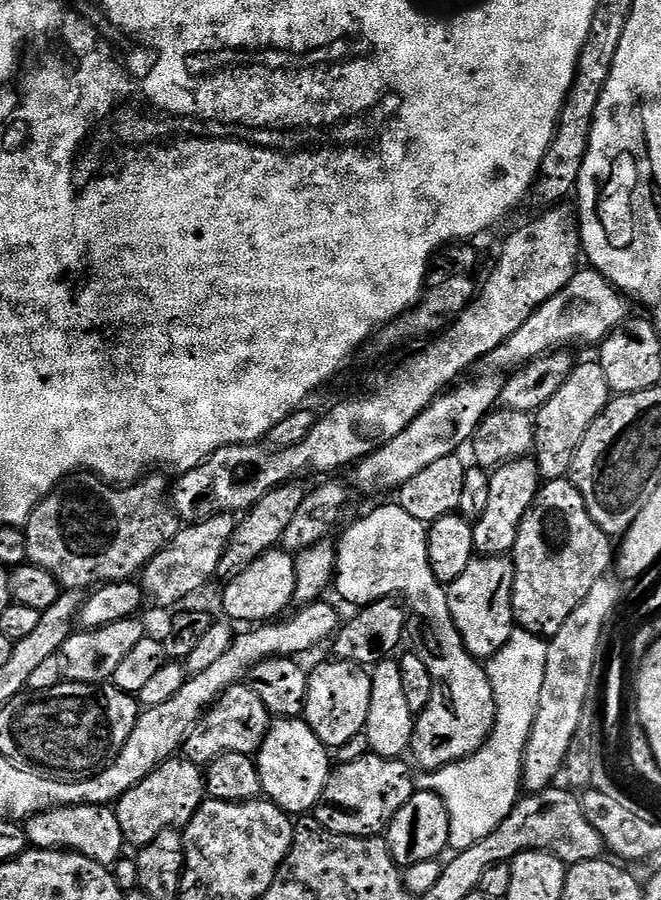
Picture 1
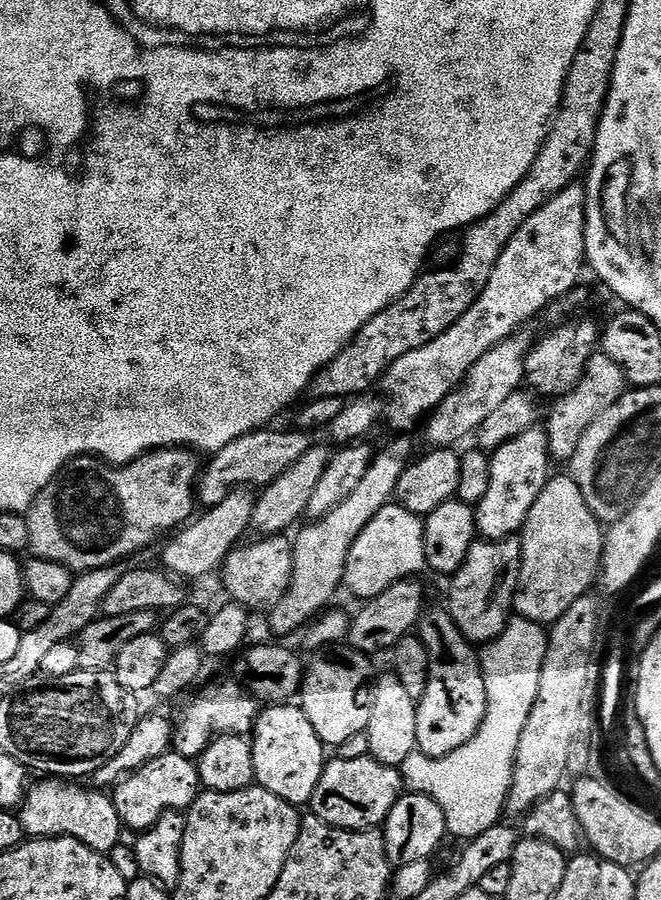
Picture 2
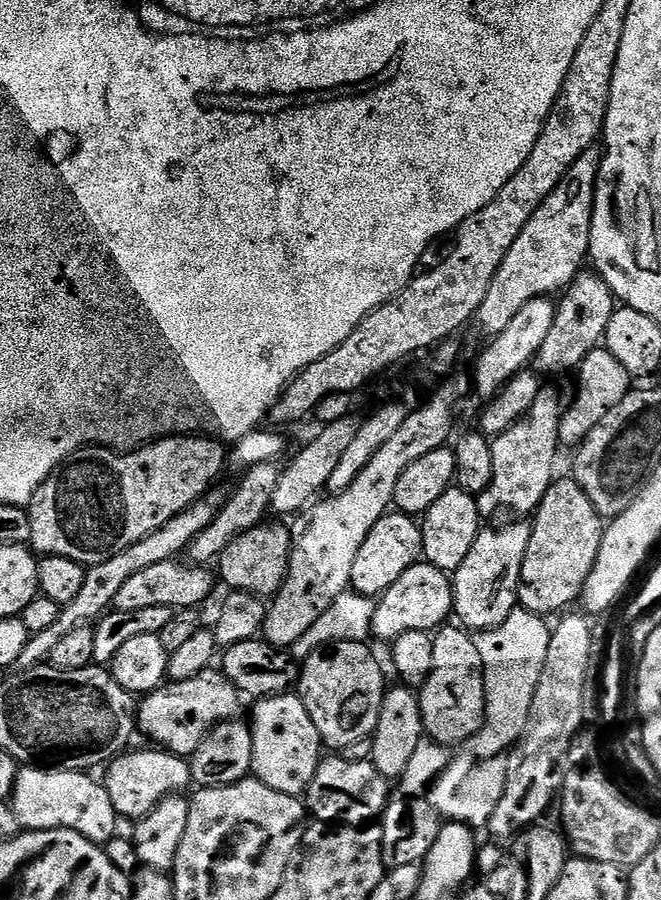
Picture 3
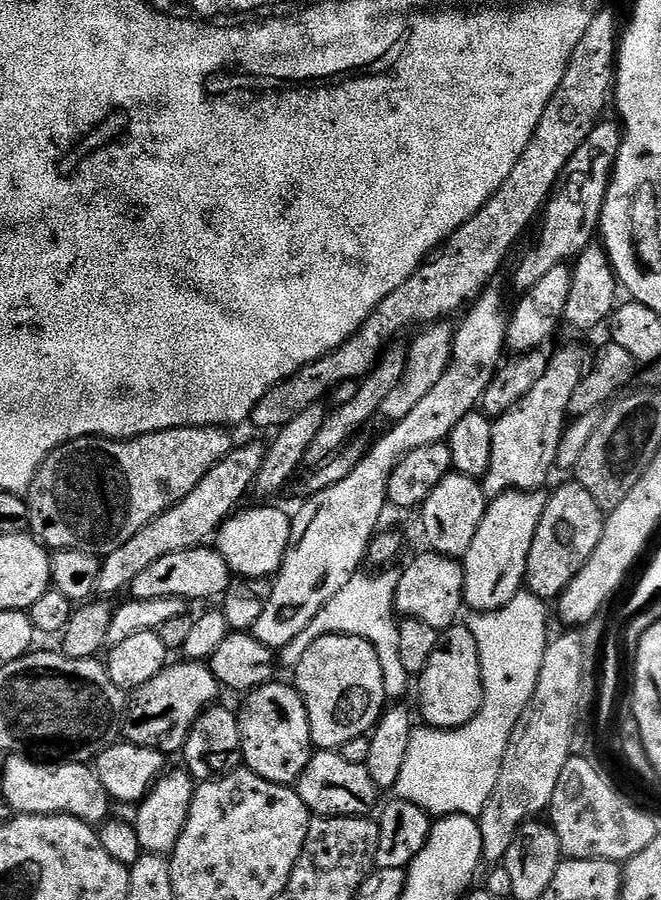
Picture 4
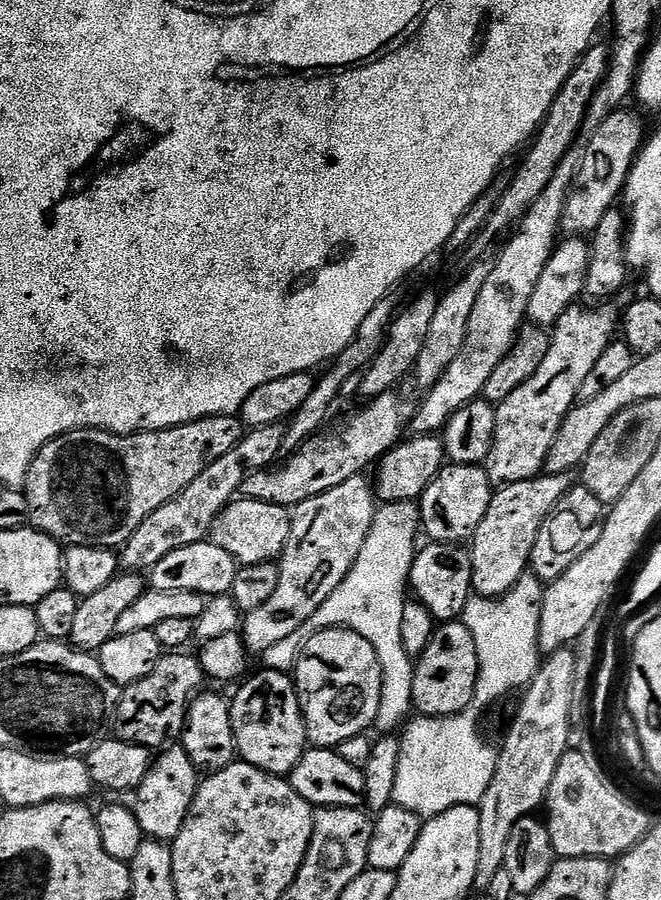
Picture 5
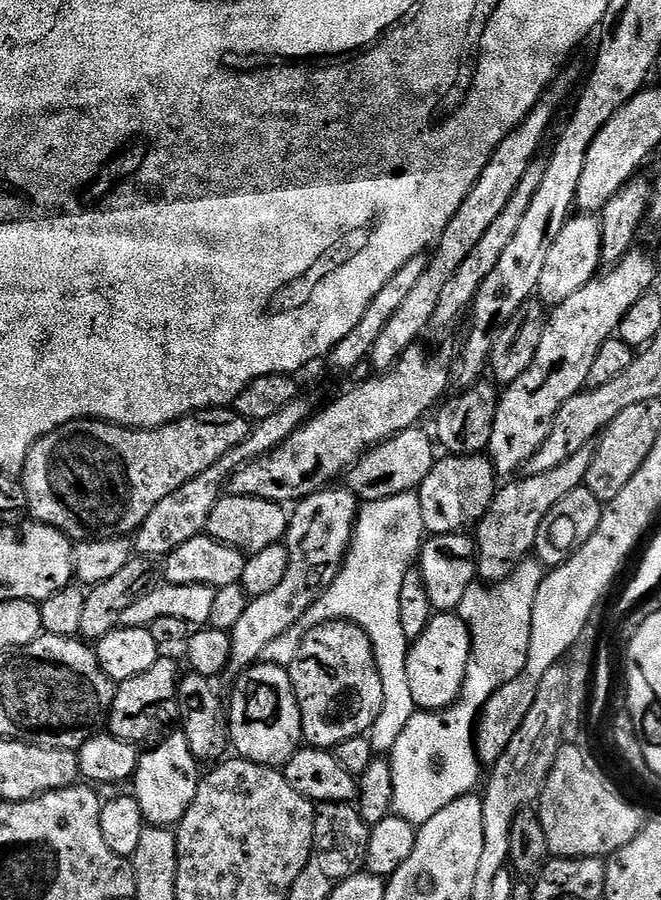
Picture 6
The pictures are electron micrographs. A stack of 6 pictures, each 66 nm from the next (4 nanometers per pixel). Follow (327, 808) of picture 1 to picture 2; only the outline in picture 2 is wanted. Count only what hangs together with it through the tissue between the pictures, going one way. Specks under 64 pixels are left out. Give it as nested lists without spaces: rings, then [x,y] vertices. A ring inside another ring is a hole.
[[[369,755],[345,760],[332,758],[325,763],[322,778],[318,778],[318,790],[312,795],[310,812],[335,828],[349,828],[355,832],[376,830],[405,792],[400,768],[386,766]]]

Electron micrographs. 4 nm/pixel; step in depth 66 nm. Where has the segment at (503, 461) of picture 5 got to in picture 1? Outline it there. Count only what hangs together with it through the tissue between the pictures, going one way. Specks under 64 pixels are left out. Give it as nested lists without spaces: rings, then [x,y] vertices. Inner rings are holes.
[[[535,459],[512,460],[491,473],[490,499],[486,514],[472,525],[474,546],[481,556],[508,556],[515,549],[522,518],[535,502],[542,487],[540,467]]]

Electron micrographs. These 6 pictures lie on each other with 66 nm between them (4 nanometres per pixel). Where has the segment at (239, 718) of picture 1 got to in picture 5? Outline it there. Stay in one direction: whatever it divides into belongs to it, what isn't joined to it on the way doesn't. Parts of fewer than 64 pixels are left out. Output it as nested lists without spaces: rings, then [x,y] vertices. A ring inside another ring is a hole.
[[[184,650],[165,651],[158,666],[154,666],[154,670],[146,674],[146,678],[138,678],[138,682],[127,685],[121,691],[114,717],[115,739],[149,750],[160,750],[183,737],[188,705],[206,684],[199,659],[195,655],[187,656],[188,654]]]

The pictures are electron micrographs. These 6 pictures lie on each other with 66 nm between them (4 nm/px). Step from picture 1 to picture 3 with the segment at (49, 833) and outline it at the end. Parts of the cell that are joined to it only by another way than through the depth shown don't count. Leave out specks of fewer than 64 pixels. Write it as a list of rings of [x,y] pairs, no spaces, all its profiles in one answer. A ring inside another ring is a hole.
[[[24,766],[17,771],[10,803],[16,812],[21,829],[29,832],[66,828],[90,838],[90,842],[104,846],[117,835],[118,817],[110,794],[103,783],[88,772],[61,768]]]

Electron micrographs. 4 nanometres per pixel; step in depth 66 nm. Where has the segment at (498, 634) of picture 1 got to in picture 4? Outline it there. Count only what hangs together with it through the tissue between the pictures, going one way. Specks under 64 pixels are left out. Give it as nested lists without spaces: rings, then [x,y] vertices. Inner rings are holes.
[[[504,492],[489,499],[474,542],[462,558],[464,566],[464,603],[472,612],[493,612],[510,602],[525,587],[530,546],[538,534],[538,522],[546,510],[549,493]]]

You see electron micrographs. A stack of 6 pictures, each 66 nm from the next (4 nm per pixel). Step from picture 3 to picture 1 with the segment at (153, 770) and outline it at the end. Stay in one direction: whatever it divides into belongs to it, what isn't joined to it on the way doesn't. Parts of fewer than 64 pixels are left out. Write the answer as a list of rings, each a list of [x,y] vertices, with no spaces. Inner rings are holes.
[[[173,758],[142,778],[134,790],[126,790],[126,794],[116,801],[114,811],[125,841],[131,847],[133,844],[133,849],[139,850],[154,842],[154,838],[158,838],[158,834],[167,828],[183,829],[185,824],[192,821],[205,799],[206,776],[201,765],[192,764],[183,758]]]

